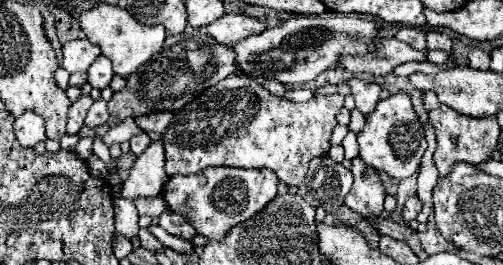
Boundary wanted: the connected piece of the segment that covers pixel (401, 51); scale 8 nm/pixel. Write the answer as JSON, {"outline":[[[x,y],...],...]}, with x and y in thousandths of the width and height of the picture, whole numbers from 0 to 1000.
{"outline":[[[751,143],[744,151],[744,196],[732,196],[728,211],[676,211],[672,219],[672,257],[692,264],[700,279],[712,272],[736,272],[736,279],[755,279],[767,287],[779,272],[787,249],[827,226],[843,234],[847,196],[819,189],[819,174],[787,151],[787,143]]]}

